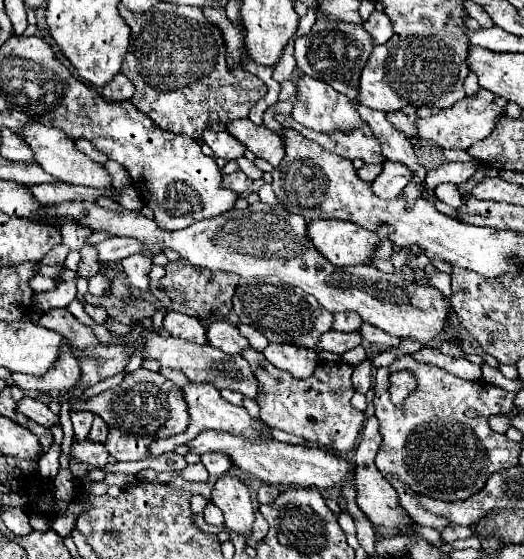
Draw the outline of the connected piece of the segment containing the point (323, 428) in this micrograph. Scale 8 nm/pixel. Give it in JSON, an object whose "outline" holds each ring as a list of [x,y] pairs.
{"outline":[[[254,348],[242,350],[242,356],[248,360],[256,380],[258,380],[258,396],[256,402],[260,406],[260,418],[278,430],[296,434],[304,440],[310,440],[318,446],[332,448],[338,452],[350,452],[356,444],[356,438],[360,434],[360,428],[364,424],[364,412],[356,410],[350,404],[350,398],[354,394],[350,374],[352,366],[346,362],[338,364],[322,364],[318,366],[318,372],[306,380],[296,380],[288,372],[282,372],[274,368],[262,352],[256,352]]]}

